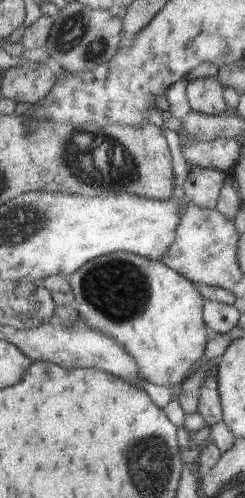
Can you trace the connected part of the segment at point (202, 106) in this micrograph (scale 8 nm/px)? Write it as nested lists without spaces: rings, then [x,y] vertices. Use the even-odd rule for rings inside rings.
[[[216,76],[189,80],[186,86],[186,95],[192,110],[207,115],[225,112],[225,100],[221,92],[223,86]]]

